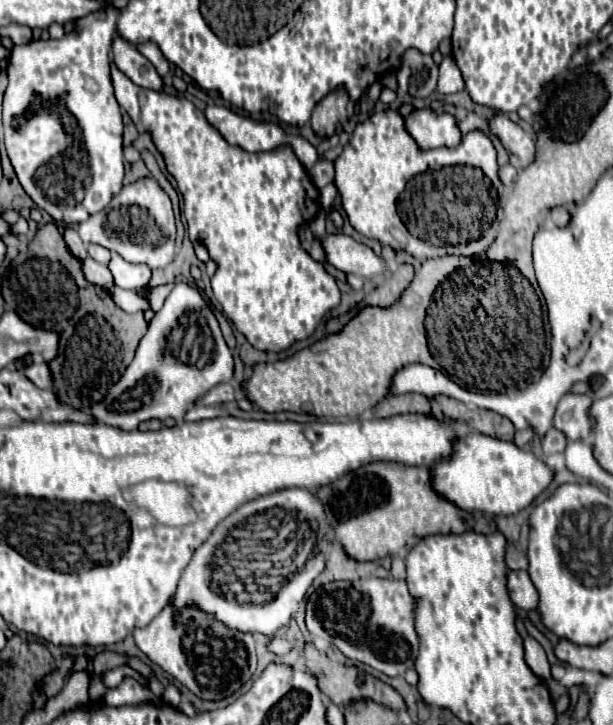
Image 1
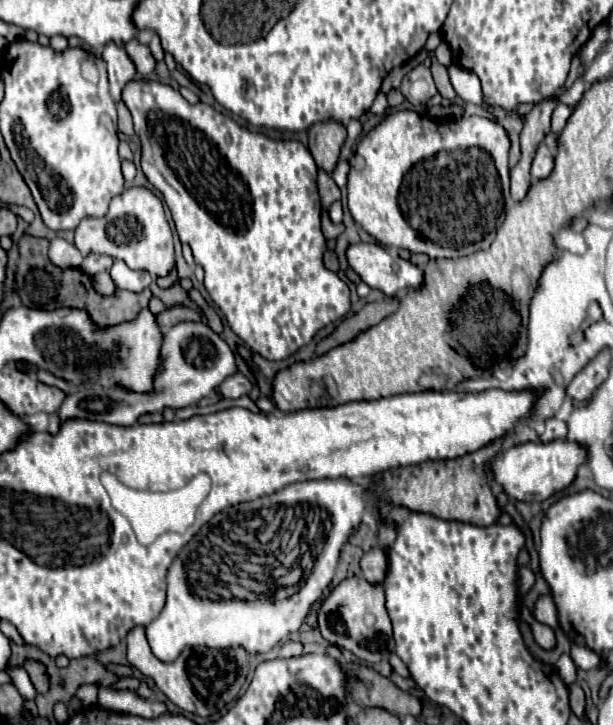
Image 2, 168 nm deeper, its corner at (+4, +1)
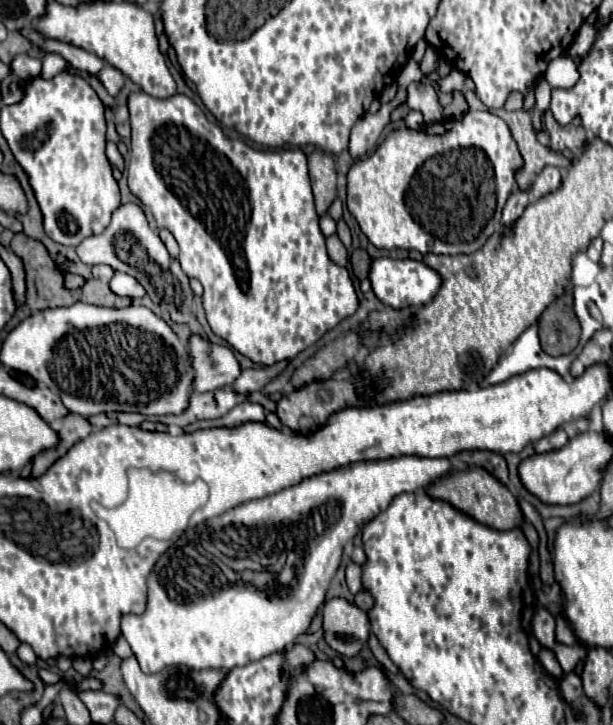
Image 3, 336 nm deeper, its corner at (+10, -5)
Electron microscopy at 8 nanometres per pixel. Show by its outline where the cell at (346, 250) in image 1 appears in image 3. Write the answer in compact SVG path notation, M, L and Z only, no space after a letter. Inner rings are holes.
M375 258L371 262L371 270L369 270L369 280L371 286L377 294L377 298L385 304L385 306L393 306L397 310L397 306L413 306L419 308L421 304L427 304L439 290L441 286L441 278L435 270L431 270L427 264L417 262L417 260L395 260L395 258Z

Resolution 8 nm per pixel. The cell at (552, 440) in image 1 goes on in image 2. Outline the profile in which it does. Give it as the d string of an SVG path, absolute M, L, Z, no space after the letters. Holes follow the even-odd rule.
M557 418L545 420L545 432L541 434L541 442L551 442L551 440L563 440L567 436L567 424Z

